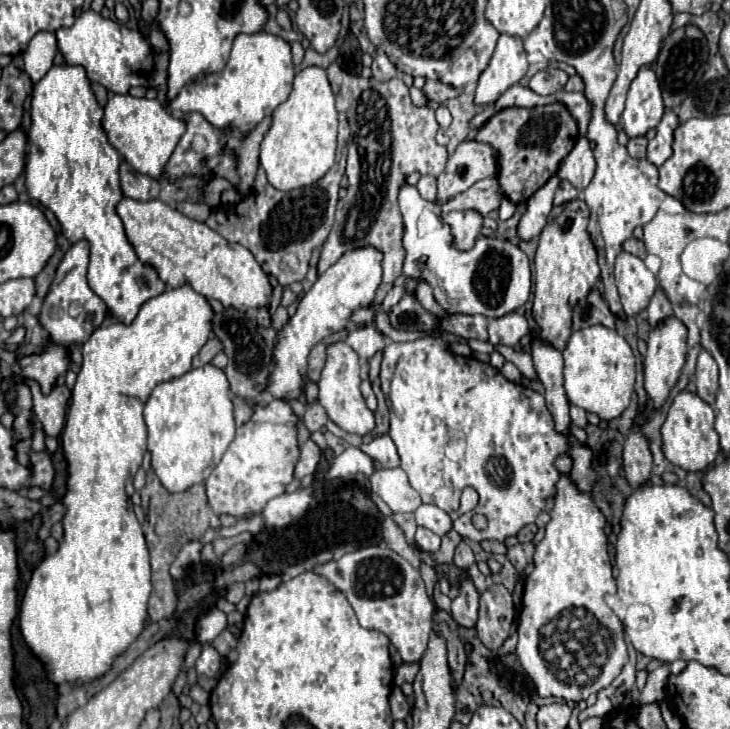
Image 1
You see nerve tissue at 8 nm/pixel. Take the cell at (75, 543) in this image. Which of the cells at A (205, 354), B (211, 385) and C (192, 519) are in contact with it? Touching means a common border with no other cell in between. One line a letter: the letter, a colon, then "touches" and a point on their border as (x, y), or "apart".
A: touches (198, 352)
B: touches (148, 398)
C: touches (151, 580)

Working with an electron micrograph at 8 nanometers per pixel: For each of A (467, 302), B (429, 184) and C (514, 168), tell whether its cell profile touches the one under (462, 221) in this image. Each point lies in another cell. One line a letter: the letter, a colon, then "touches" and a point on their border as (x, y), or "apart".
A: touches (452, 237)
B: apart
C: apart

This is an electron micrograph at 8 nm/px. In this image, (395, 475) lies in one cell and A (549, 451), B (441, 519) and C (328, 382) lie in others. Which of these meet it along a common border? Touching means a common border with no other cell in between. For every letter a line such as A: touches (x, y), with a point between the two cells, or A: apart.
A: touches (412, 485)
B: touches (417, 507)
C: apart

